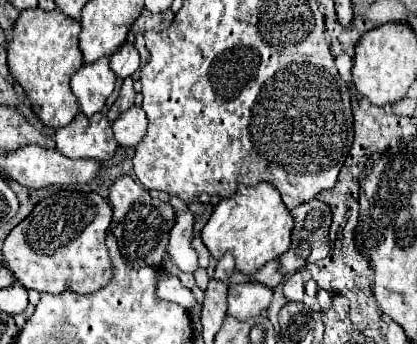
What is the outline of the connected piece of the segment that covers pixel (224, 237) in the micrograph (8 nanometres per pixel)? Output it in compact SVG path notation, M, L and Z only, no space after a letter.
M261 181L255 187L237 189L237 193L229 199L221 199L203 227L201 237L215 259L221 259L227 251L231 251L235 257L235 267L249 275L259 271L267 261L275 261L287 253L293 223L293 215L281 201L281 193L277 193L273 185Z

